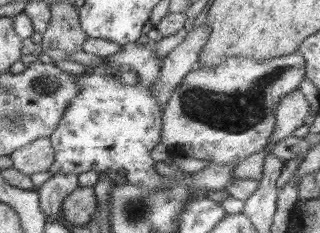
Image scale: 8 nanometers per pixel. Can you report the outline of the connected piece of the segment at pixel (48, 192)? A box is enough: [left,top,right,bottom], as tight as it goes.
[37,171,79,216]

